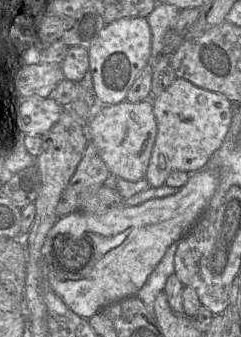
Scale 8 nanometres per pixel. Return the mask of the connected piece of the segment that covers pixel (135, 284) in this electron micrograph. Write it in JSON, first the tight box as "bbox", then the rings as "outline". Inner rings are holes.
{"bbox":[42,168,219,320],"outline":[[[202,168],[189,174],[187,183],[174,195],[137,206],[119,205],[97,213],[76,211],[58,218],[45,238],[42,255],[50,287],[75,314],[88,320],[105,306],[136,296],[166,250],[192,228],[208,208],[219,183],[219,173],[215,168]]]}

